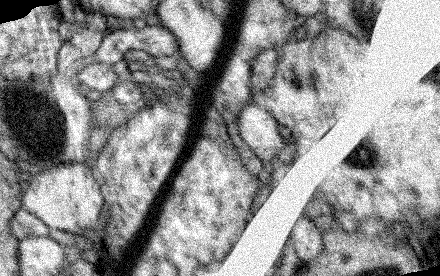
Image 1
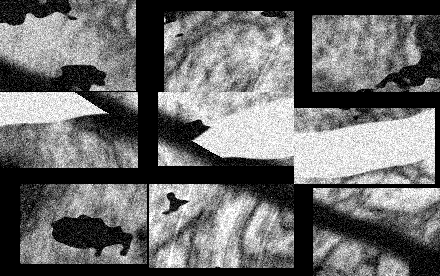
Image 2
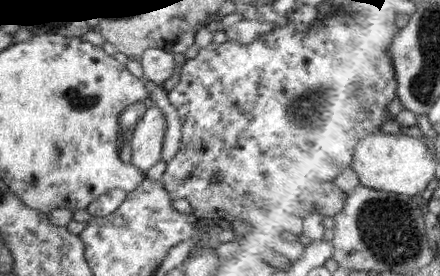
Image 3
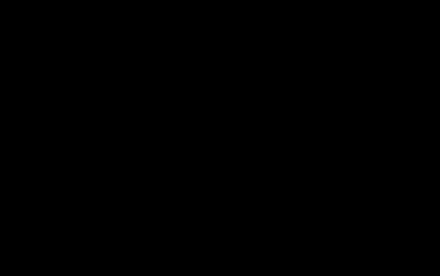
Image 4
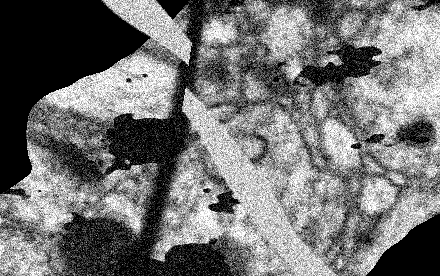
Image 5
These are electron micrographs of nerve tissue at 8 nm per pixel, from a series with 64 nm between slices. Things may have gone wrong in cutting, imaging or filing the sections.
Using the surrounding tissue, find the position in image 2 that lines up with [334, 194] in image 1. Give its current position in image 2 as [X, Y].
[91, 44]

